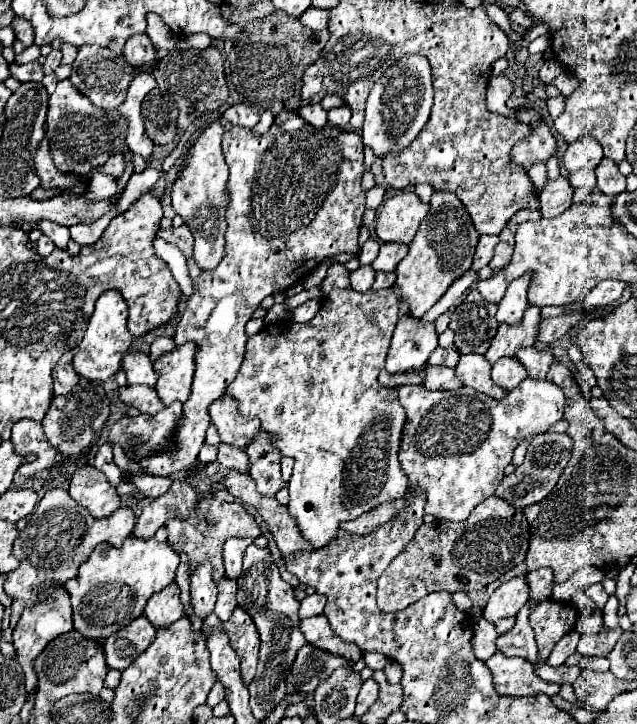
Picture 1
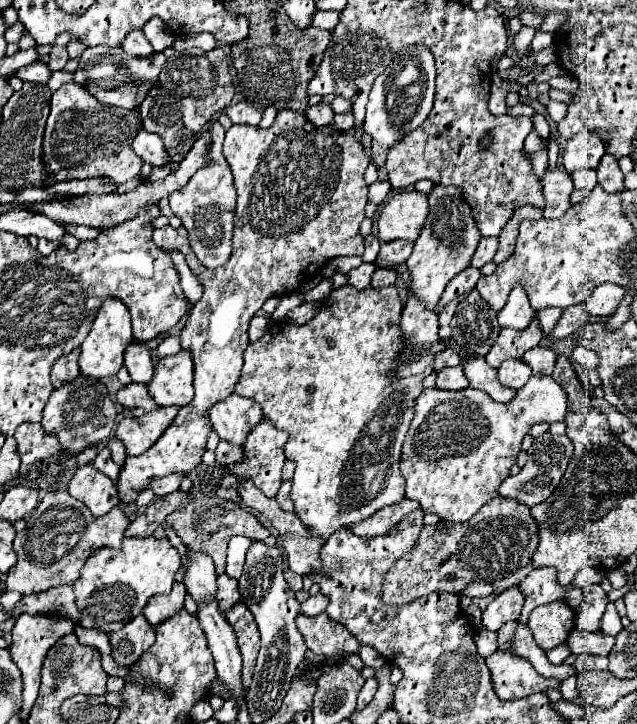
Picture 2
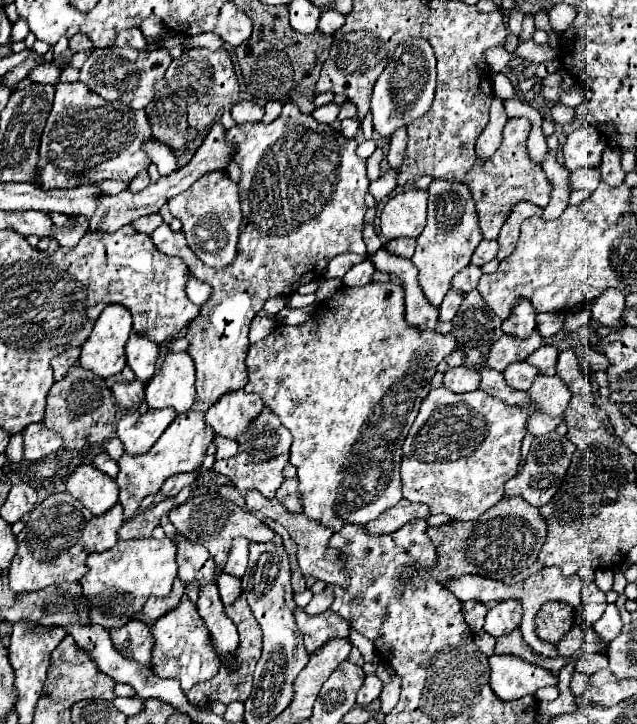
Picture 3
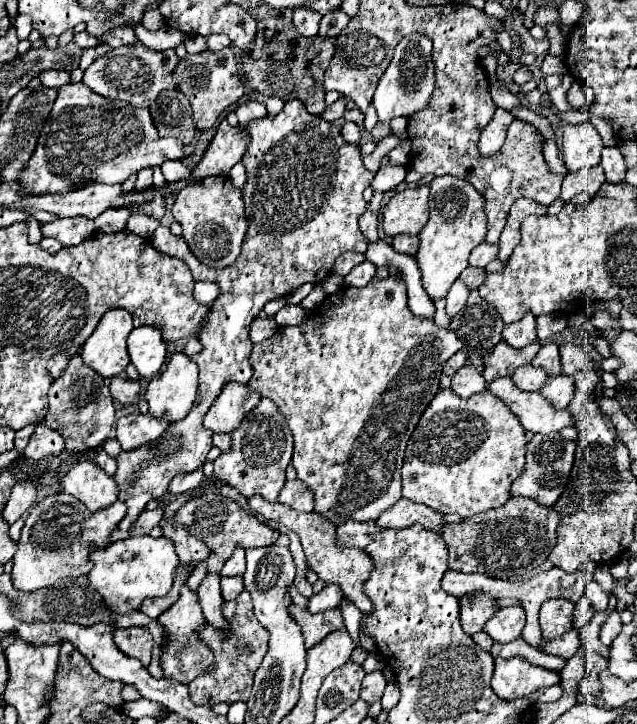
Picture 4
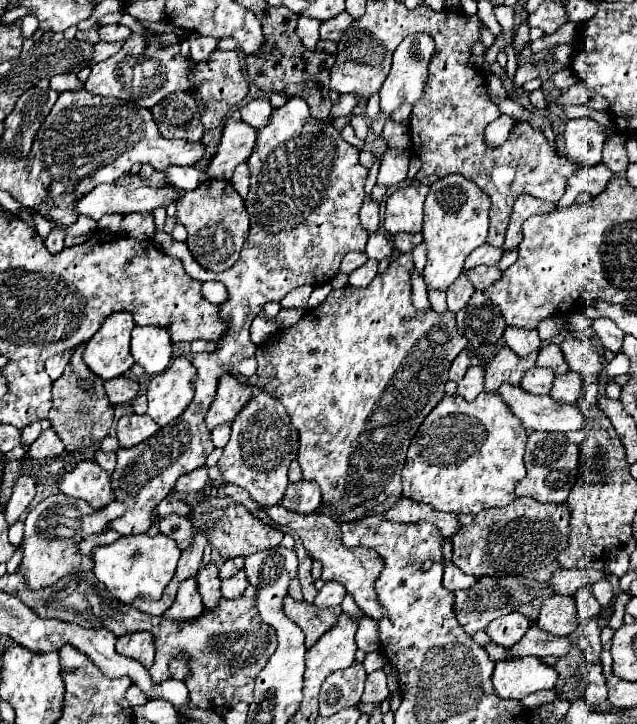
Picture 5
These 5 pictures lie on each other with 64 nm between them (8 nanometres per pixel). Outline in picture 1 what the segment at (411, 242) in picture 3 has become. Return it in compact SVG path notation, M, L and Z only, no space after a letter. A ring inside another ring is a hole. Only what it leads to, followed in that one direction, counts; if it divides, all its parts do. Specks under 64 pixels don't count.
M390 242L390 244L382 244L380 246L380 254L374 260L372 268L380 270L380 272L394 272L396 266L400 264L400 260L408 254L408 244L400 244L400 242Z

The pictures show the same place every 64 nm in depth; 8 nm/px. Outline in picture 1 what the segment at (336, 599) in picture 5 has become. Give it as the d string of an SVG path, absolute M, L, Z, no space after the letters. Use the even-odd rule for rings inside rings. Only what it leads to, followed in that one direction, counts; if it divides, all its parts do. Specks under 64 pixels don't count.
M312 594L312 596L306 596L300 604L300 618L310 618L310 616L318 616L322 614L326 606L326 600L322 594Z

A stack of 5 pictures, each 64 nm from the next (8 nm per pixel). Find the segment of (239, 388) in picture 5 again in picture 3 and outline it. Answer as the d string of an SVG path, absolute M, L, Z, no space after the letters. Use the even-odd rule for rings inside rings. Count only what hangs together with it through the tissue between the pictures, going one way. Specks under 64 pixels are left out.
M230 390L226 392L204 416L206 426L214 430L214 434L226 438L238 438L240 432L260 414L264 402L256 394L246 394L244 390Z

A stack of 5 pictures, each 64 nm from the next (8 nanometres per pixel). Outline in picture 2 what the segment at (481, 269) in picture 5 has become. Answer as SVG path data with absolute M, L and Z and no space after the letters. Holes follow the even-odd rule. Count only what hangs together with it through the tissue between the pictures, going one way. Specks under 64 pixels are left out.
M468 266L464 272L460 272L456 278L452 278L452 282L448 284L448 288L446 288L446 292L444 292L440 304L438 304L434 310L440 312L440 308L444 308L444 304L448 304L448 300L452 300L452 298L460 298L462 294L470 292L470 290L476 286L476 282L478 282L480 276L482 276L482 274L480 274L478 268Z

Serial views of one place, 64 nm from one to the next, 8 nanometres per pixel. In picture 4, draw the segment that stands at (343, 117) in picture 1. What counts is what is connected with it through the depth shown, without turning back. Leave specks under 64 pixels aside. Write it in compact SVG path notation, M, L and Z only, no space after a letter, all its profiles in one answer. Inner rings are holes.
M346 122L340 132L342 132L342 136L344 136L346 142L350 142L350 144L360 144L362 134L360 134L360 130L358 130L358 126L356 126L354 122Z

